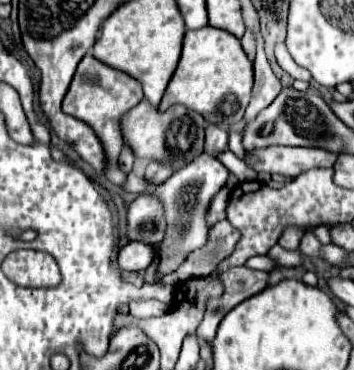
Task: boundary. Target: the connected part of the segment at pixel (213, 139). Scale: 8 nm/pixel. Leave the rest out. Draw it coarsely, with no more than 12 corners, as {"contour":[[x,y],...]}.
{"contour":[[206,127],[206,153],[218,155],[228,147],[228,131]]}

